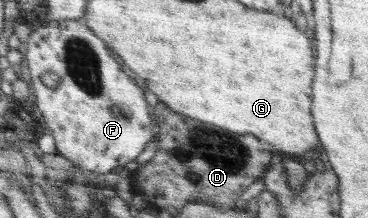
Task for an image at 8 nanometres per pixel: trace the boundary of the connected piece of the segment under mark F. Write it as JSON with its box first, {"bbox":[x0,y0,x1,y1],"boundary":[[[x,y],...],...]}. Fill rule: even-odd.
{"bbox":[26,19,153,176],"boundary":[[[78,19],[42,23],[32,32],[26,53],[33,87],[36,90],[35,110],[41,124],[52,130],[58,153],[83,168],[90,176],[108,173],[117,166],[125,166],[136,160],[136,156],[152,140],[150,124],[153,117],[148,113],[144,90],[140,90],[134,80],[130,80],[122,72],[120,64],[106,50],[104,40],[96,38],[96,33],[88,24],[84,25]],[[50,72],[61,78],[56,89],[48,88],[42,82],[42,76]]]}

